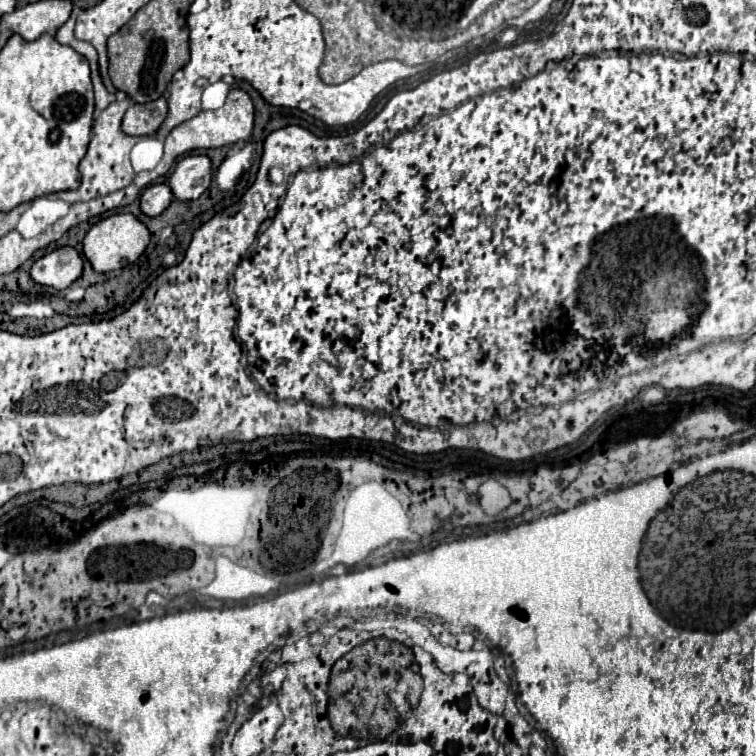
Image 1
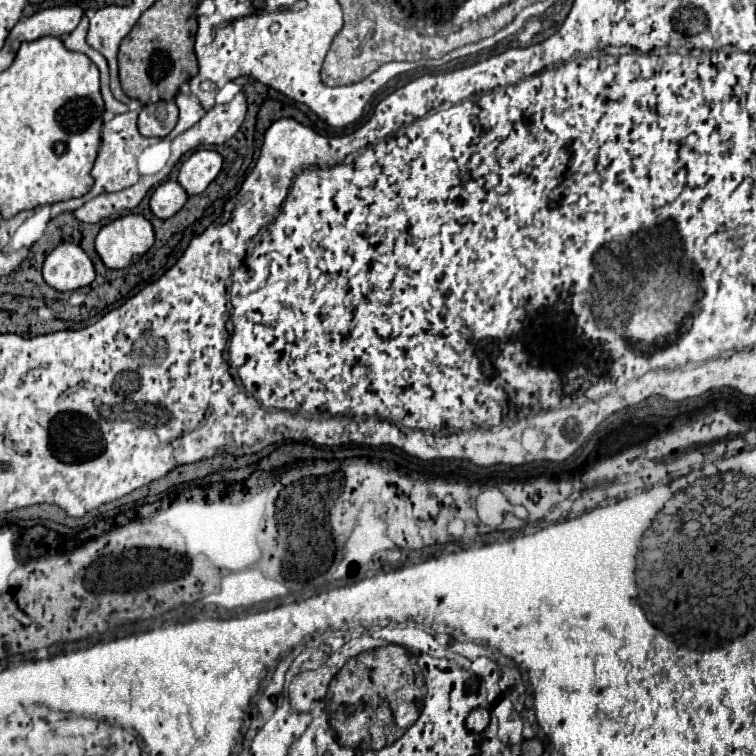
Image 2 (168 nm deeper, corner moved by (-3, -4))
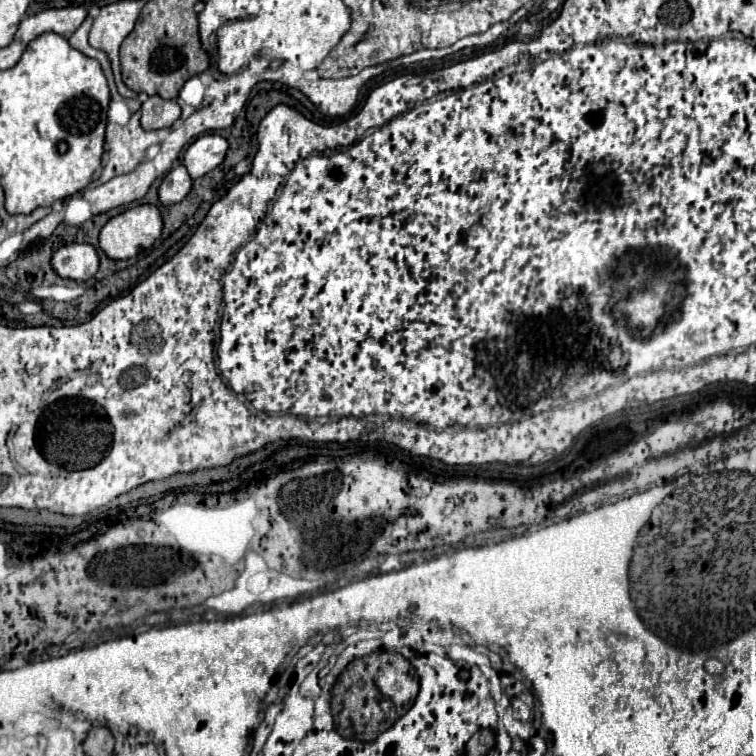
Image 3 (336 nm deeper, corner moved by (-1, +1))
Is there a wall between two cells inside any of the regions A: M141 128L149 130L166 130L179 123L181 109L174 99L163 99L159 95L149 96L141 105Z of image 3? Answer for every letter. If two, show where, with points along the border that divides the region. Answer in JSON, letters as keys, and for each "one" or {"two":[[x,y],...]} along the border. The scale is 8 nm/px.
{"A":"one"}

